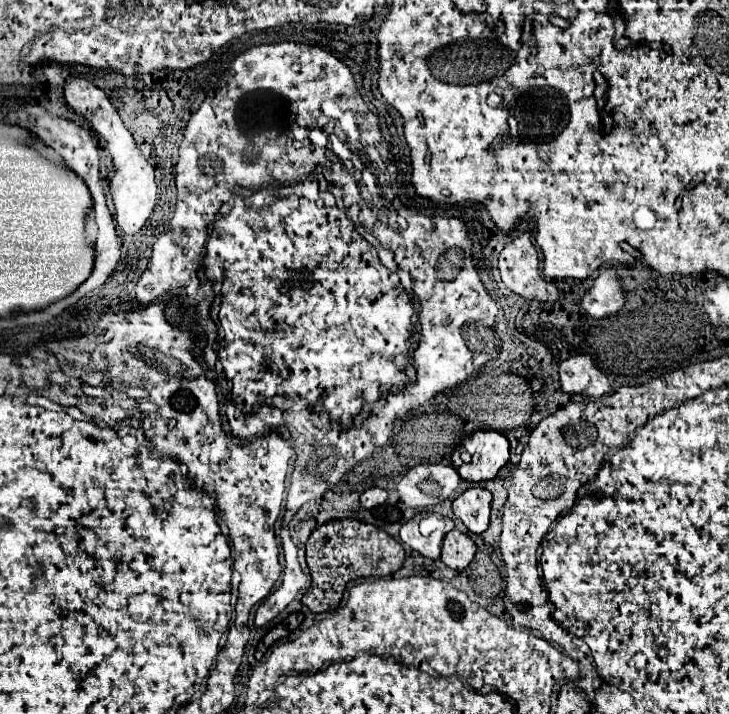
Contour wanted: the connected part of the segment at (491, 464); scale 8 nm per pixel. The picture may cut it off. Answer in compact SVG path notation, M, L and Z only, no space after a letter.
M495 430L471 432L451 454L451 464L463 480L491 480L509 460L509 442Z

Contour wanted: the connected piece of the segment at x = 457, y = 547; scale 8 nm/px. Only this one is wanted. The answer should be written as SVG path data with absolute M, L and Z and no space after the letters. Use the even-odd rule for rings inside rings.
M457 528L447 532L441 548L441 560L453 570L465 570L475 556L475 542Z

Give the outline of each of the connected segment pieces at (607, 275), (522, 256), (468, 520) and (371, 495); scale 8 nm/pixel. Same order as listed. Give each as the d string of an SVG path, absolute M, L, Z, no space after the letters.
M603 268L599 278L595 280L595 286L583 296L581 306L589 316L605 318L621 310L623 302L625 302L625 292L621 290L621 284L615 278L615 272L609 268Z
M523 232L519 238L513 238L513 242L509 242L501 254L499 254L499 274L501 274L501 282L515 294L527 298L527 300L539 300L539 302L555 302L559 298L559 290L555 288L553 282L547 282L539 270L539 256L537 256L537 248L531 242L531 234Z
M481 486L469 488L453 500L455 516L473 534L483 534L487 530L489 510L491 510L491 492Z
M369 488L361 494L361 506L367 510L381 506L385 500L387 500L387 492L383 488Z

